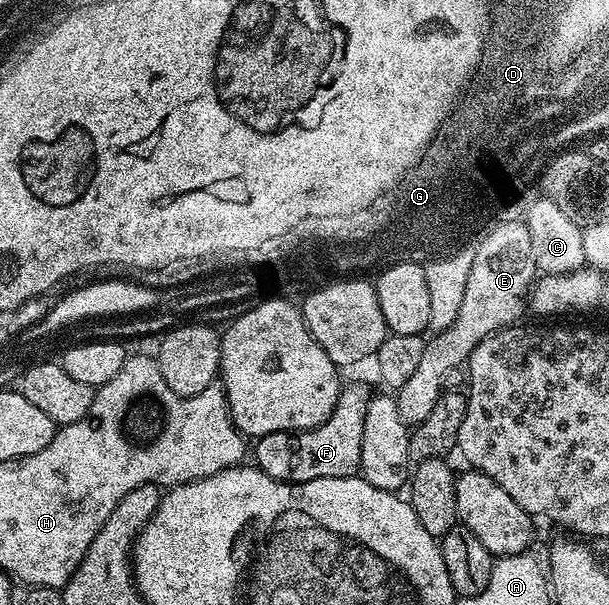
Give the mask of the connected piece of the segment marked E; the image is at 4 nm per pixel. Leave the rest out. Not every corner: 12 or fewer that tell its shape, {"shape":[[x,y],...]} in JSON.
{"shape":[[525,221],[491,226],[469,255],[456,320],[396,392],[413,428],[439,379],[527,313],[536,281]]}

